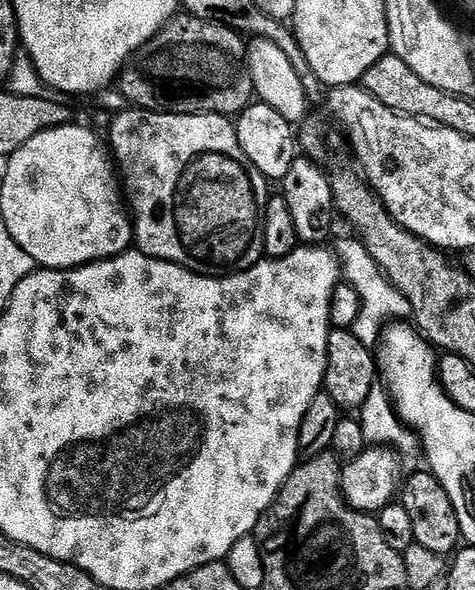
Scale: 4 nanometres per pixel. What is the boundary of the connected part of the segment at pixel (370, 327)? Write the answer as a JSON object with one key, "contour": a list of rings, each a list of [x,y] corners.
{"contour":[[[351,237],[343,239],[335,246],[344,279],[359,294],[361,300],[361,313],[352,324],[351,331],[363,344],[374,347],[382,337],[385,324],[395,319],[408,319],[412,315],[412,305],[405,300],[404,294],[388,281],[383,270],[369,255],[363,242]]]}

